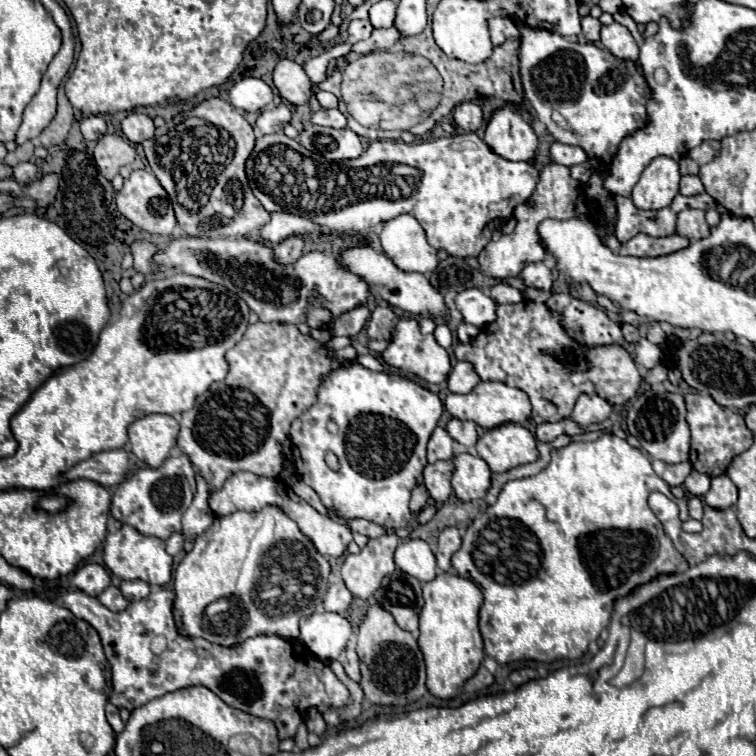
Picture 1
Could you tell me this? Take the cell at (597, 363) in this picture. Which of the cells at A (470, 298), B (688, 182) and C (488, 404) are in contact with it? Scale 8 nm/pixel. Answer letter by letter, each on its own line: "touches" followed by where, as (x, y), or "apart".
A: touches (494, 319)
B: apart
C: touches (513, 387)

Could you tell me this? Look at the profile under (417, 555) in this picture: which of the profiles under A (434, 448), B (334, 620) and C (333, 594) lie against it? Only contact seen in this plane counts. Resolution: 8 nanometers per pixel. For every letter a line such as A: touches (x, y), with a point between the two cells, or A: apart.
A: apart
B: apart
C: apart

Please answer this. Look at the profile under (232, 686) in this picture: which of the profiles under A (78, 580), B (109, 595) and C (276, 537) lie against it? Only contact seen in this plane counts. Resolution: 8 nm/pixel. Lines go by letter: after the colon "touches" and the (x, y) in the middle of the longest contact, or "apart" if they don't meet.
A: touches (83, 591)
B: touches (110, 609)
C: touches (236, 643)

